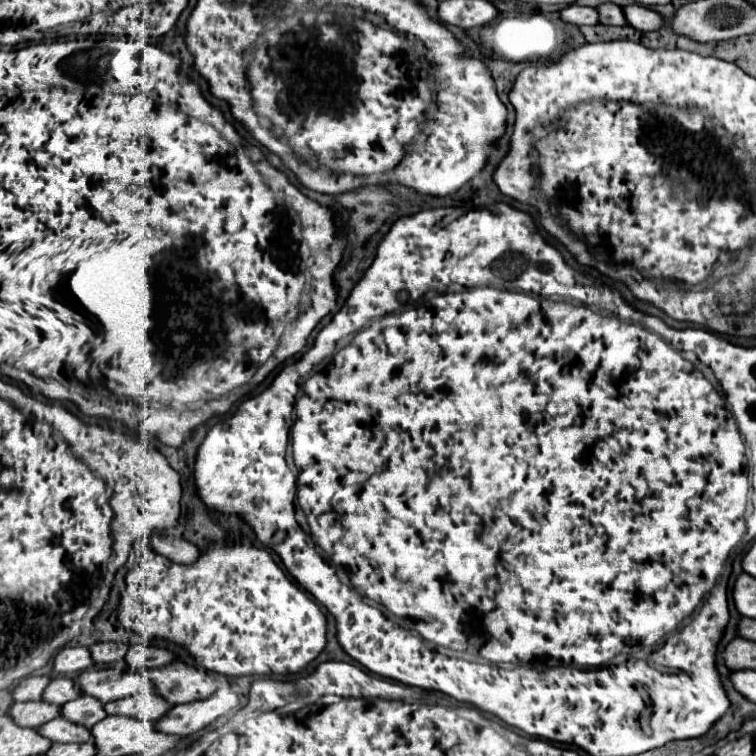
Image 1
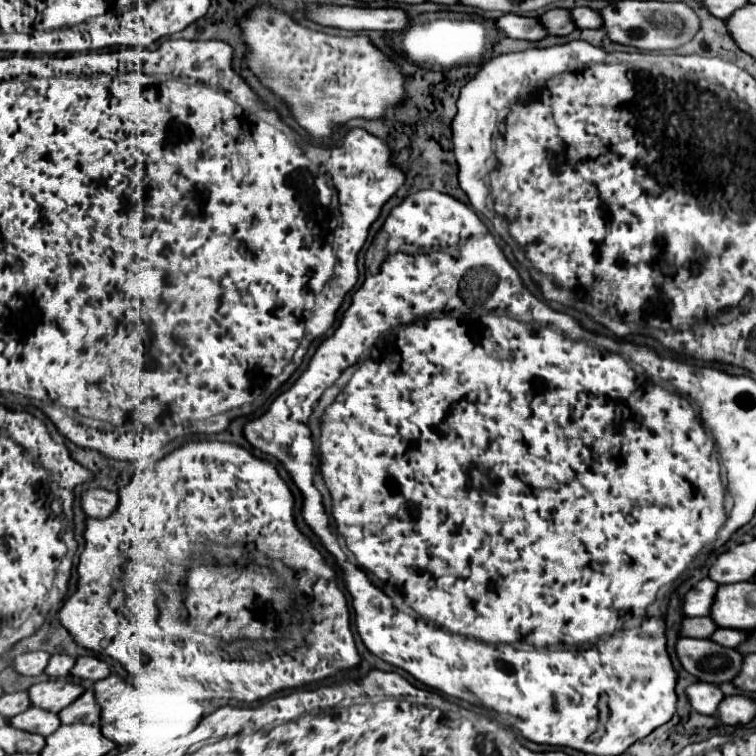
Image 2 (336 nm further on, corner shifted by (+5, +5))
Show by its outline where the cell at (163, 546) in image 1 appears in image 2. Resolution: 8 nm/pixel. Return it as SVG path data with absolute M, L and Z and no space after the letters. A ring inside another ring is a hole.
M92 489L82 495L82 509L88 517L106 519L110 517L118 507L118 495L106 489Z

